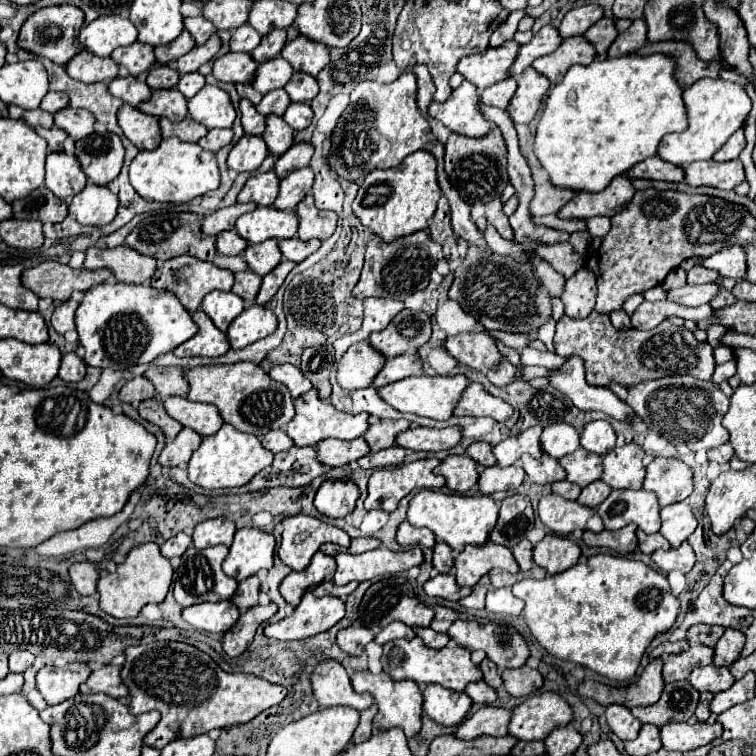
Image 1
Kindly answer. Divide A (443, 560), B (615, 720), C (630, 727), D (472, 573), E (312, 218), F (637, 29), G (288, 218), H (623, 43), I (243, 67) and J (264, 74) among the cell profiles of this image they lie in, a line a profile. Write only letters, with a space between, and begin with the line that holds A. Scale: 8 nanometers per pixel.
A
B C
D
E
F H
G
I
J

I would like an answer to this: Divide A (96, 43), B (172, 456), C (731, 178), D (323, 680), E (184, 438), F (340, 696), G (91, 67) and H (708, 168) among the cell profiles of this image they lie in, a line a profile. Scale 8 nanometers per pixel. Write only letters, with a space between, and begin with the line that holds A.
A
B E
C H
D F
G

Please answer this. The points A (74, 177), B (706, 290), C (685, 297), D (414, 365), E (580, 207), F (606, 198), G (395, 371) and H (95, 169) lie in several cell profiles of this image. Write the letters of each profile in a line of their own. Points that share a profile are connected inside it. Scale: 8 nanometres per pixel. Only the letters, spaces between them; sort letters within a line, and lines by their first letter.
A
B C
D G
E F
H

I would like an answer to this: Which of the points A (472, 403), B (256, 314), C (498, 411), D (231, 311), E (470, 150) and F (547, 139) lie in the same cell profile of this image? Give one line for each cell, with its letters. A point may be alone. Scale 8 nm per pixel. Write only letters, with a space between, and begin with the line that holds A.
A C
B
D
E
F

